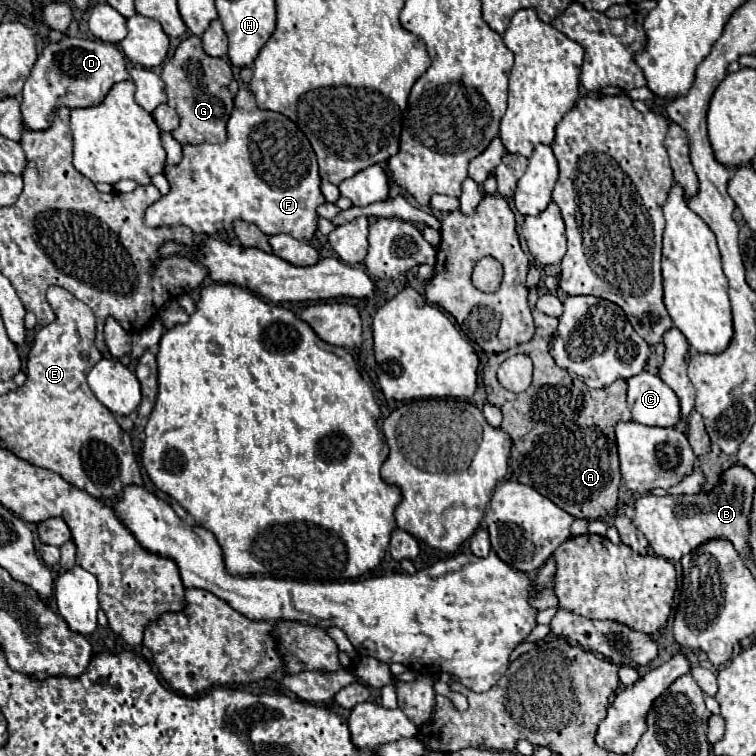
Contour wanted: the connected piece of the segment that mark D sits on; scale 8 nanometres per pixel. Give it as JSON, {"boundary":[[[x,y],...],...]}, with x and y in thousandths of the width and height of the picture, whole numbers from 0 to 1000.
{"boundary":[[[87,49],[79,57],[63,57],[50,73],[42,99],[37,102],[29,120],[29,165],[40,173],[58,173],[69,163],[74,142],[87,139],[90,144],[98,144],[130,139],[146,115],[164,104],[172,104],[172,99],[167,94],[164,73],[153,60],[106,49]]]}

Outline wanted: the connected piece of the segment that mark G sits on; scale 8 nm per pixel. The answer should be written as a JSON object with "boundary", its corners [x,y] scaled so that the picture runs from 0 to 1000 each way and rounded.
{"boundary":[[[246,49],[230,67],[230,75],[214,86],[214,107],[220,110],[222,142],[238,155],[235,171],[225,173],[228,181],[246,192],[262,189],[296,189],[299,163],[307,149],[307,126],[302,110],[307,107],[307,86],[302,75],[278,75],[270,70],[262,49]]]}

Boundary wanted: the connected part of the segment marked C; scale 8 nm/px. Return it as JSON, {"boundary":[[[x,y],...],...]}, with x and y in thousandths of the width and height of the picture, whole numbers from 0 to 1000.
{"boundary":[[[857,491],[831,501],[831,538],[836,554],[849,562],[892,565],[899,554],[899,533],[894,520]]]}

